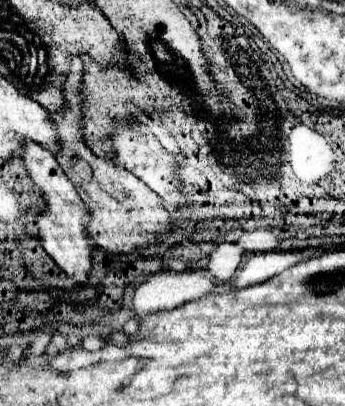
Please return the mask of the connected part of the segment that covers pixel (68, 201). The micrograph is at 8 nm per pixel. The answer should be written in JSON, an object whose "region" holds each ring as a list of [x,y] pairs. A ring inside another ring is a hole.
{"region":[[[24,142],[22,160],[24,160],[24,168],[28,176],[40,188],[42,198],[44,198],[42,212],[36,216],[36,224],[40,230],[38,238],[44,250],[70,278],[74,278],[78,284],[86,284],[88,270],[92,266],[92,246],[86,234],[88,216],[86,216],[84,202],[80,202],[80,196],[76,194],[72,182],[66,178],[64,170],[58,166],[56,158],[46,148],[42,148],[36,142]]]}

